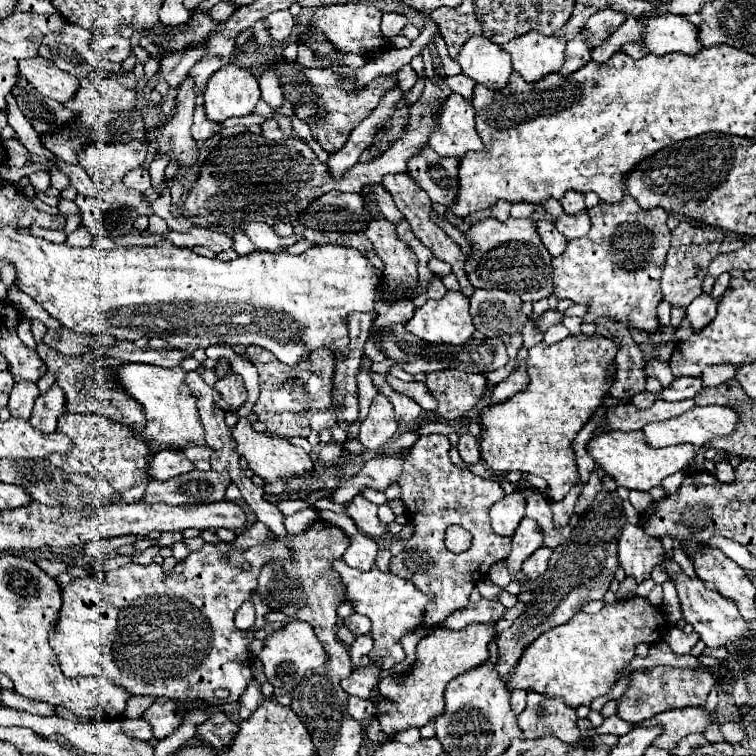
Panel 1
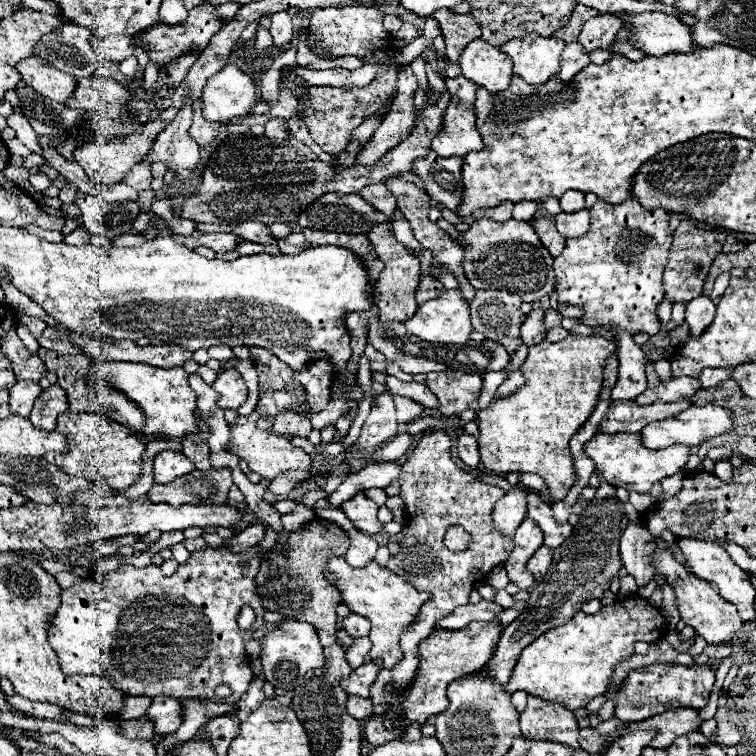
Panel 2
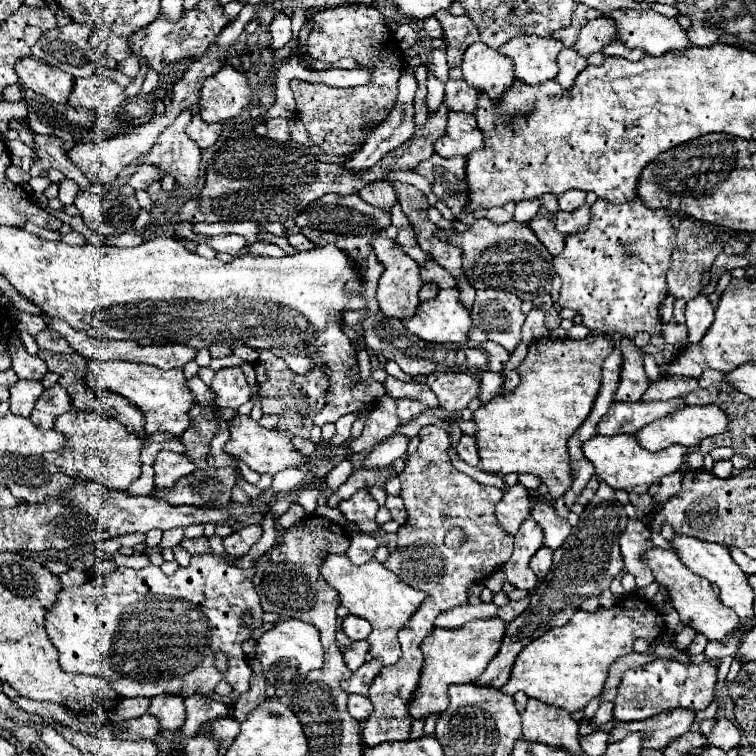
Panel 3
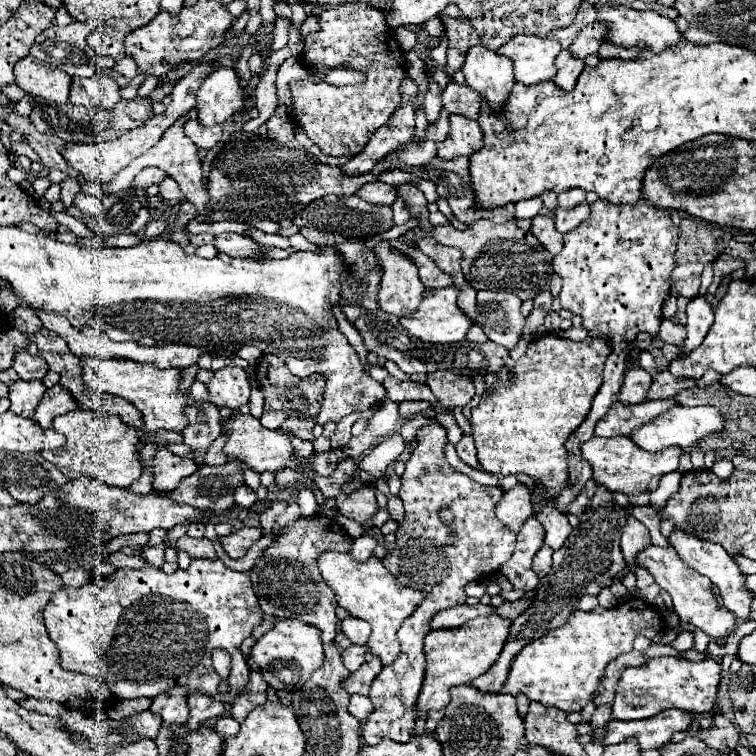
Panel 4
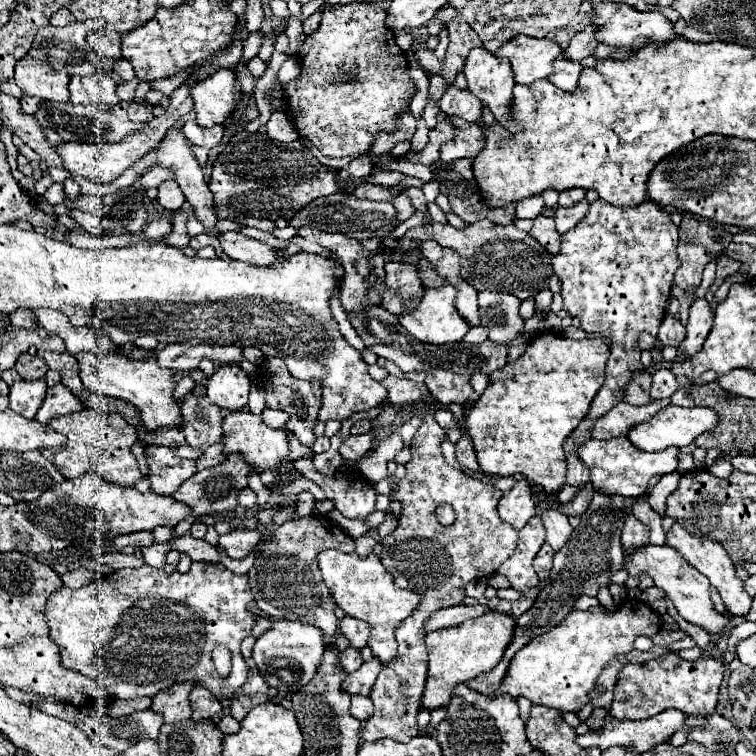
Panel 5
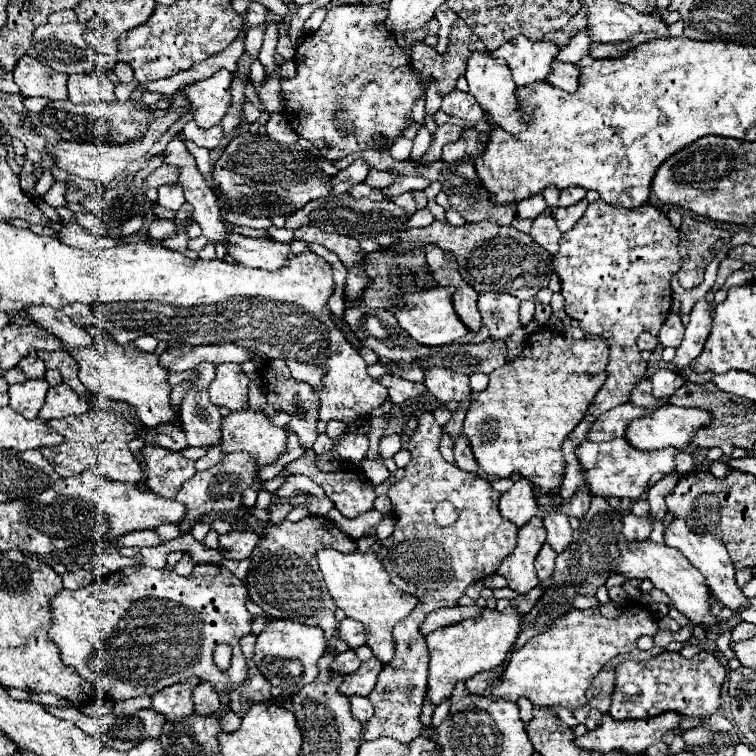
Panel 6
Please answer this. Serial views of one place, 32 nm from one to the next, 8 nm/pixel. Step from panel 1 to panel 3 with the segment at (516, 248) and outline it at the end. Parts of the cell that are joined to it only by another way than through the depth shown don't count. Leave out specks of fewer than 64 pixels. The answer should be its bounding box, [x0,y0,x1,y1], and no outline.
[436,218,554,302]

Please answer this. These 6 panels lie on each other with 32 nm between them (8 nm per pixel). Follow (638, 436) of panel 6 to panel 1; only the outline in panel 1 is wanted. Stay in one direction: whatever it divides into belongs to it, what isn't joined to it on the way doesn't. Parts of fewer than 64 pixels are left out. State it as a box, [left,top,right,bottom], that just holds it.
[642,406,738,448]

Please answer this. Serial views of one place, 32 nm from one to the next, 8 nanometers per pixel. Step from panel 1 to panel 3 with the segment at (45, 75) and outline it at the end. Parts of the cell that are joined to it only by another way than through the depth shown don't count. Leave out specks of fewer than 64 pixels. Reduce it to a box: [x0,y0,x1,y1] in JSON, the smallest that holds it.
[14,56,74,104]

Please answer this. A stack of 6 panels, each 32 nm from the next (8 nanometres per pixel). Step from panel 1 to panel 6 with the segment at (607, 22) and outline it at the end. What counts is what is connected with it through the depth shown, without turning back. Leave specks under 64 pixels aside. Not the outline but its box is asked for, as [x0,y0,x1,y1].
[556,30,590,64]

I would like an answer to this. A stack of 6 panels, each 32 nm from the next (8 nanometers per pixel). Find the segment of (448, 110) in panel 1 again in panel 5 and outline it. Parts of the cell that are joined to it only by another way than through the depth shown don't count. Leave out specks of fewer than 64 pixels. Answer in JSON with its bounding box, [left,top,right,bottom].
[440,118,484,162]

